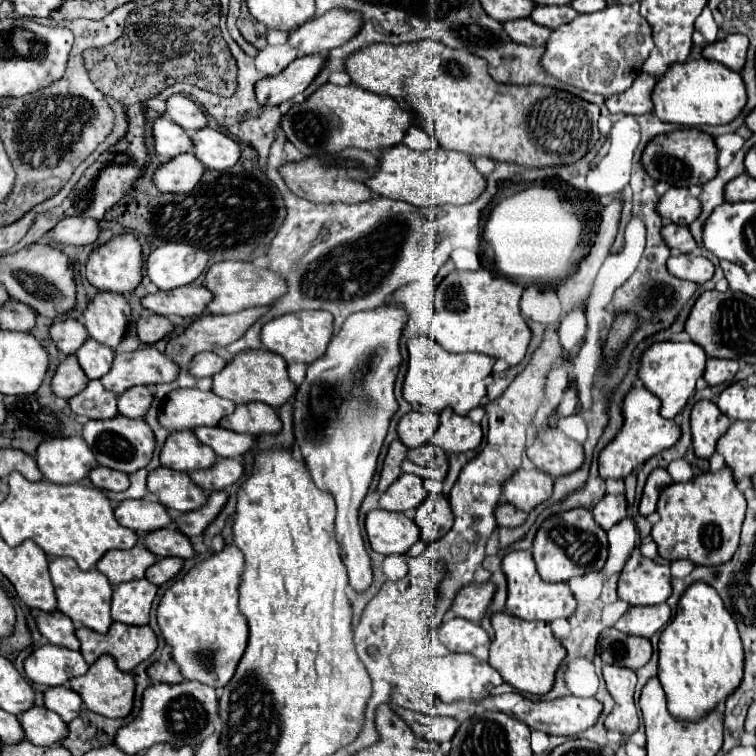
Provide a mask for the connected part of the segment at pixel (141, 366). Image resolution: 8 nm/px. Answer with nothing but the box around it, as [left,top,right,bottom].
[100,347,180,395]

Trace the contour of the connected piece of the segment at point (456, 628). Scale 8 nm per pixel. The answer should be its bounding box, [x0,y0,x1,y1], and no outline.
[436,617,490,653]

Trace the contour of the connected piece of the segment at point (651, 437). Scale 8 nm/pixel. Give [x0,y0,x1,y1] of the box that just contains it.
[598,385,680,479]

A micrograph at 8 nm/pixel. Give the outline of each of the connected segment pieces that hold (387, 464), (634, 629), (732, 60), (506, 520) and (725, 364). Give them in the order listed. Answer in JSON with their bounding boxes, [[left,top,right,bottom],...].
[[378,439,406,493],[614,603,670,639],[702,35,748,71],[494,503,526,527],[704,359,738,385]]

